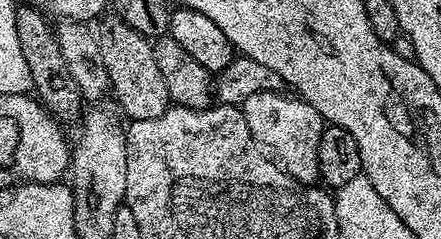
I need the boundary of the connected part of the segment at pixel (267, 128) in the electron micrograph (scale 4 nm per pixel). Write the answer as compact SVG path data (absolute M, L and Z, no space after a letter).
M265 90L256 92L256 96L248 96L240 109L258 145L273 155L278 165L288 172L288 176L304 186L313 186L319 181L318 157L324 119L320 112L316 112L316 108L312 108L310 102L286 92Z

